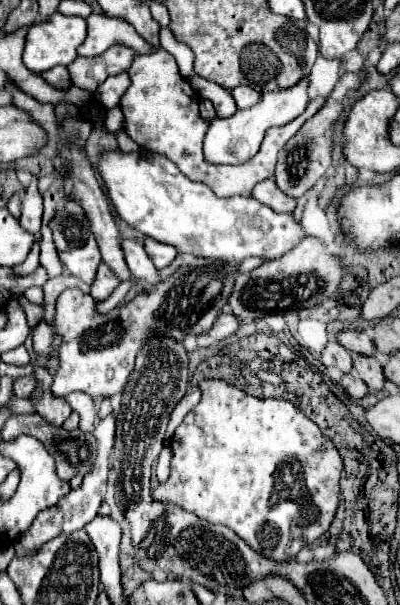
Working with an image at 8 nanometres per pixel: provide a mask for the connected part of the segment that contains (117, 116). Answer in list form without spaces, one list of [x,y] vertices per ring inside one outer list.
[[[107,113],[104,124],[110,133],[116,135],[117,132],[124,131],[123,121],[123,113]]]

